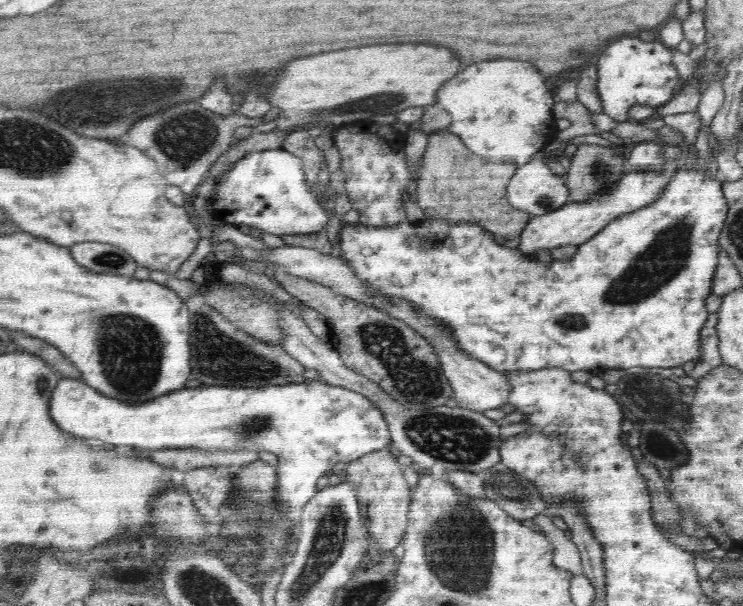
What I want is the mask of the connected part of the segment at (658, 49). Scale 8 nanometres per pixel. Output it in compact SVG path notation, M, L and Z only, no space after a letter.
M622 36L612 42L598 60L597 77L602 111L618 123L630 120L627 113L633 106L665 106L675 98L680 88L679 74L673 65L673 49L659 39L647 42L638 40L636 36Z

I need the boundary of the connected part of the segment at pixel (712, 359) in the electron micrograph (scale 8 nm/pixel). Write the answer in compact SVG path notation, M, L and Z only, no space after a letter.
M710 313L704 328L700 330L700 360L696 364L690 374L686 376L695 380L704 379L710 370L716 366L722 366L722 357L719 351L718 333L716 332L716 322L718 322L719 314Z

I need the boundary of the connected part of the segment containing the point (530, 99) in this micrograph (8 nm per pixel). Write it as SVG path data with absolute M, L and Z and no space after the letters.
M488 60L463 70L440 86L437 105L452 116L452 124L445 130L460 137L474 154L494 162L512 160L522 166L530 162L538 150L544 149L550 141L556 139L559 130L555 124L556 118L552 115L555 102L548 91L551 86L544 84L546 76L542 78L542 74L532 64L518 60Z

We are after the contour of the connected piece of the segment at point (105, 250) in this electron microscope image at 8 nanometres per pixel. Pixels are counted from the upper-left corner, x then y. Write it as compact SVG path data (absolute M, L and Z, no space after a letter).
M81 242L69 247L73 259L90 272L132 277L138 263L125 251L103 242Z

